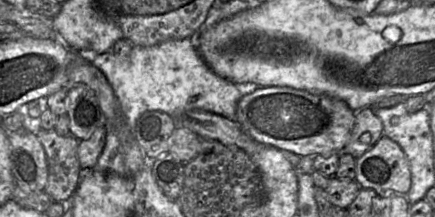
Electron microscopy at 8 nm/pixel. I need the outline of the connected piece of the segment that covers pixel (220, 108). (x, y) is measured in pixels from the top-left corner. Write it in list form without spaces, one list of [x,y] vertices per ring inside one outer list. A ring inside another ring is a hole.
[[[196,36],[149,47],[133,46],[128,56],[118,56],[111,51],[88,56],[89,61],[106,76],[125,118],[133,128],[138,118],[147,111],[161,111],[179,118],[189,110],[200,109],[235,120],[237,104],[244,96],[234,83],[219,77],[207,66],[196,49]]]

